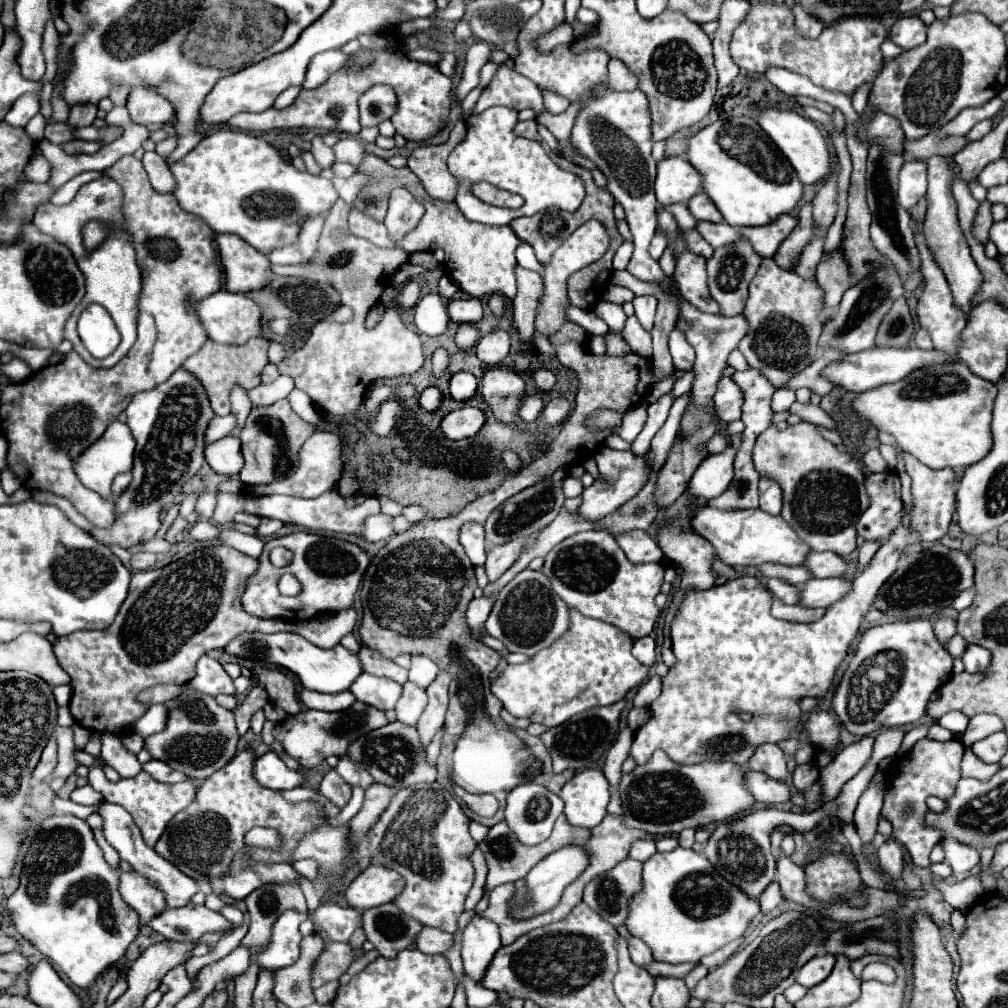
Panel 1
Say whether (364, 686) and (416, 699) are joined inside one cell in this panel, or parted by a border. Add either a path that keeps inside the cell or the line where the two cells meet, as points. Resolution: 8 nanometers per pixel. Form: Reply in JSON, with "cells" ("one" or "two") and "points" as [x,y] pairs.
{"cells":"two","points":[[394,710],[397,701],[399,701],[399,699],[402,697],[403,686]]}

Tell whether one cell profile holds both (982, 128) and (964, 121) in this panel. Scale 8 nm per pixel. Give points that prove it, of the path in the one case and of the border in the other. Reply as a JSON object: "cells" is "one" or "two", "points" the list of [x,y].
{"cells":"two","points":[[965,136],[977,123],[979,123],[979,121],[984,121],[985,119],[990,118],[993,119]]}

